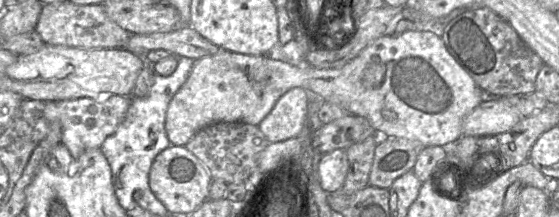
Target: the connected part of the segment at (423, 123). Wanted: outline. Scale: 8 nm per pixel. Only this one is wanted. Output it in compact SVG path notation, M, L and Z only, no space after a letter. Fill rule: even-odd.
M429 30L379 37L343 67L336 69L294 66L265 55L220 50L215 55L195 61L187 80L168 105L166 135L171 145L185 146L198 131L215 123L243 122L258 126L278 99L294 87L304 88L341 106L347 113L367 119L381 136L419 141L425 147L443 146L459 139L463 135L464 118L485 99L485 93L448 52L442 37Z

